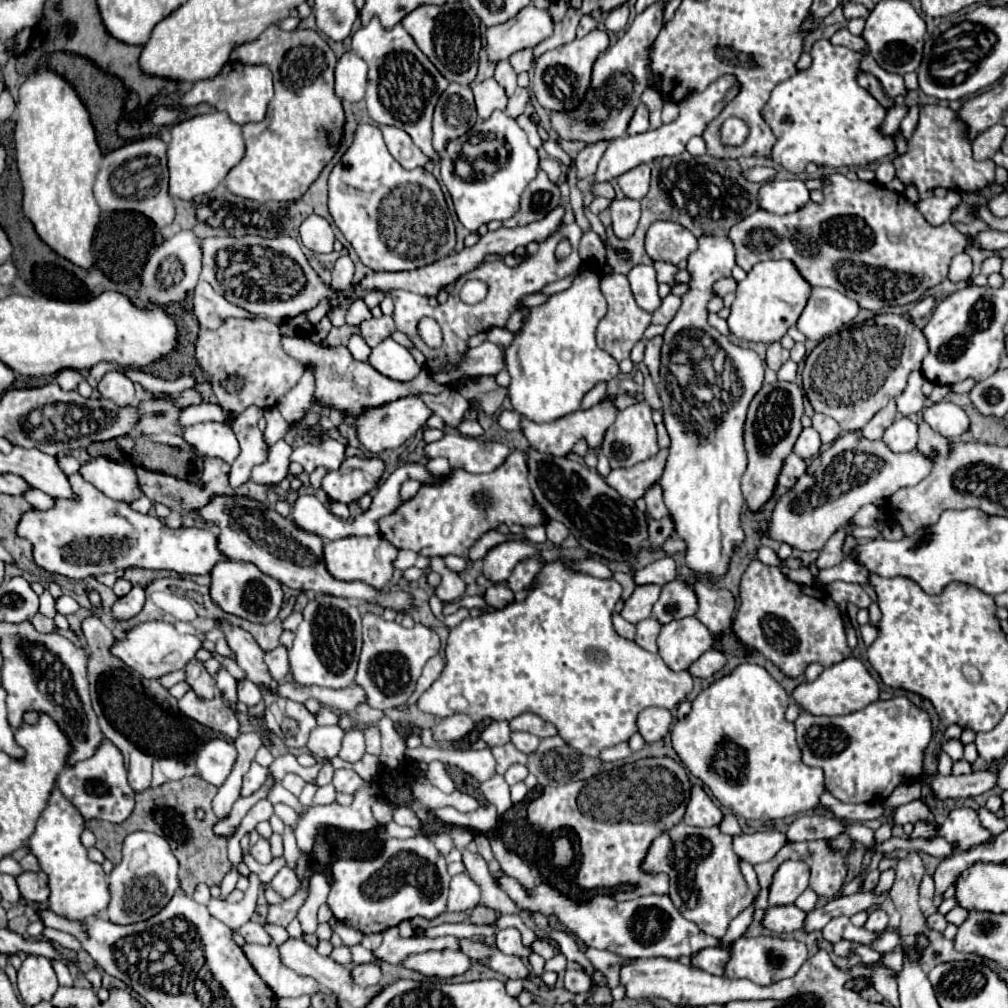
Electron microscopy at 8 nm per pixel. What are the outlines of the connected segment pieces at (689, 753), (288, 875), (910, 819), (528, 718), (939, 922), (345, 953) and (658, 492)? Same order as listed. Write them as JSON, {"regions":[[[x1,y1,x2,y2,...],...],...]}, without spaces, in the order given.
{"regions":[[[739,665,731,675,717,679,701,691,691,705,691,713,678,720,671,729,673,749,683,765,711,789,723,807,729,807,737,817,759,821,783,819,819,807,823,771,819,771,819,767,807,767,801,761,795,743,795,727,785,721,789,695,763,667]],[[285,865,285,869,281,869,281,871,273,877,271,885,273,885,273,889,275,889,277,893,281,893,285,899,293,897,293,895,301,889,299,879,295,877,293,869,291,869,291,867,287,867,287,865]],[[911,801,911,803,907,803,907,805,901,805,901,807,897,807,897,811,895,811,895,815,893,815,893,821,899,823,899,825,915,823,915,821,919,821,919,819,931,819,931,821,935,823,931,811,929,811,927,805,921,803,921,801]],[[523,713,523,715,515,717,515,719,511,721,511,729,513,729,513,731,527,731,527,733,533,733,533,735,537,735,537,737,541,737,541,739,557,735,557,727,555,727,553,723,541,719,541,717,535,715,535,713]],[[933,913,933,915,929,915,929,917,927,917,927,927,929,927,929,929,933,929,933,931,943,933,943,931,945,931,945,927,947,927,947,921,945,921,945,917,943,917,941,913]],[[341,945,341,947,335,947,333,951,331,951,331,955,329,955,333,961,337,961,337,963,341,963,341,965,349,965,351,963,351,953,349,953,349,949,345,947,345,945]],[[653,483,647,487,645,495,643,495,645,503,647,503,647,513,653,517,653,519,661,519,663,515,667,515,667,507,665,507,665,501,663,501,663,487,659,483]]]}

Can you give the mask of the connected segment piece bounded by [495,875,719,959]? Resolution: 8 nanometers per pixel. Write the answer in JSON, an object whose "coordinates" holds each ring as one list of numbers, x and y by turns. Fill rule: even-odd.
{"coordinates":[[501,875,495,881,519,909,529,913,541,913,545,917,555,915,565,931,575,935,587,947,607,949,621,957,667,957,677,959,681,955,693,955,703,947,717,947,719,939,703,935,695,923,687,921,671,903,669,895,647,895,631,901,615,901,609,895,595,895,587,901,573,899,553,887,549,881,539,881,533,889,525,889,515,877]]}

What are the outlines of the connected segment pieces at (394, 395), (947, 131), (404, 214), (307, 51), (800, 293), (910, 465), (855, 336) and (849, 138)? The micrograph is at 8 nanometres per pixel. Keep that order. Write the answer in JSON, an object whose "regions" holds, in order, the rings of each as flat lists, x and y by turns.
{"regions":[[[281,337,281,345,291,357,315,369,315,397,321,399,325,405,333,407,335,411,359,411,359,407,377,407,379,403,417,395,419,391,439,393,447,389,447,375,431,375,431,371,427,371,425,367,415,383,395,383,393,379,379,375,369,363,357,361,347,347,321,347,301,337]],[[925,105,919,113,919,123,907,143,907,153,903,155,895,155,893,159,895,171,897,171,897,179,903,185,915,185,919,193,931,191,935,187,945,187,957,193,977,193,989,185,995,183,995,163,993,161,975,161,971,155,971,145,965,139,965,127,963,123,957,119,957,113,951,111,945,105]],[[369,123,357,125,351,147,345,151,329,175,329,213,339,231,357,251,359,259,373,271,395,273,419,269,447,257,455,249,453,219,447,211,437,179,421,167,413,171,403,169,387,151,379,127]],[[271,25,255,43,235,47,231,59,251,65,267,63,273,73,275,97,263,121,243,125,247,151,241,163,227,173,227,189,257,203,293,201,331,161,343,133,343,107,333,91,337,57,325,39,311,29,281,31,279,25]],[[769,259,757,263,751,269,751,273,747,273,747,277,737,283,735,295,737,297,731,305,731,315,727,319,731,333,745,341,775,343,799,319,811,295,811,285,799,273,795,263,791,263,789,259,777,259,777,261]],[[843,433,827,451,819,453,807,467,807,473,779,497,769,527,759,529,759,533,801,551,823,549,863,505,883,505,897,489,917,485,929,471,931,459,919,451,893,453,883,441,871,443,859,433]],[[895,313,875,315,873,319,867,319,859,325,851,325,849,329,843,329,835,337,823,339,811,351,803,369,803,389,815,413,833,417,843,431,859,431,881,407,885,407,891,399,895,399,905,389,909,373,915,369,921,369,921,361,927,355,927,351,929,347,927,347,923,329,919,329,909,317,895,315]],[[821,39,813,45,811,57,811,67,781,81,761,109,761,117,777,137,771,159,791,173,801,173,809,163,851,167,891,155,895,151,893,137,883,137,879,133,879,125,887,111,855,83,859,55,847,47,831,45,827,39]]]}

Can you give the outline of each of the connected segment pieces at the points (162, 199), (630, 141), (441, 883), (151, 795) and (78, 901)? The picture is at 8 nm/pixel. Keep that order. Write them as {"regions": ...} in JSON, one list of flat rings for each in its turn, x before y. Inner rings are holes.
{"regions":[[[147,137,131,141,103,157,103,165,95,181,95,199,101,211,137,211,149,217,159,229,167,227,175,219,175,205,167,203,169,195,169,169,167,169,167,145,159,137]],[[723,77,717,79,715,83,711,83,711,87,707,87,703,93,699,95,691,95,691,99,685,99,683,103,679,103,679,117,669,123,669,125,661,125,659,129,651,129,647,133,641,135,625,135,619,139,613,139,603,155,603,159,599,161,599,167,593,175,593,183,601,183,601,181,611,181,617,179,619,175,631,171,633,167,641,165,641,163,649,163,653,159,659,157,671,157,671,155,679,155,685,151,685,143,693,137,693,135,701,135,705,125,719,115,719,111,723,109,723,103,727,103,727,99,733,99,737,91,737,83,731,77]],[[419,833,403,841,389,837,383,841,383,847,375,859,338,859,331,865,331,879,327,905,333,915,341,923,367,935,381,933,417,915,427,919,441,915,445,911,451,875,447,873,445,857,435,851,433,841]],[[183,777,179,781,163,783,161,787,149,787,145,791,137,793,135,809,123,823,113,825,103,819,87,819,85,829,93,831,93,835,97,837,95,847,113,865,119,863,121,843,123,843,125,835,129,835,133,831,151,831,151,833,161,835,163,839,167,839,175,857,179,859,181,889,187,895,193,895,193,891,199,883,207,883,209,887,219,885,223,875,231,869,231,863,227,859,227,839,217,837,213,833,213,823,217,821,217,817,211,811,211,801,213,801,215,793,217,793,217,789,213,785,209,785,207,781,203,781,199,777],[199,809,203,811,203,819,197,819]],[[55,787,49,795,47,807,37,819,37,827,29,837,29,849,39,859,41,869,49,877,49,909,69,921,87,923,91,917,105,915,109,905,109,891,105,883,105,873,101,865,87,859,87,849,81,845,79,837,83,833,83,817,77,807]]]}

